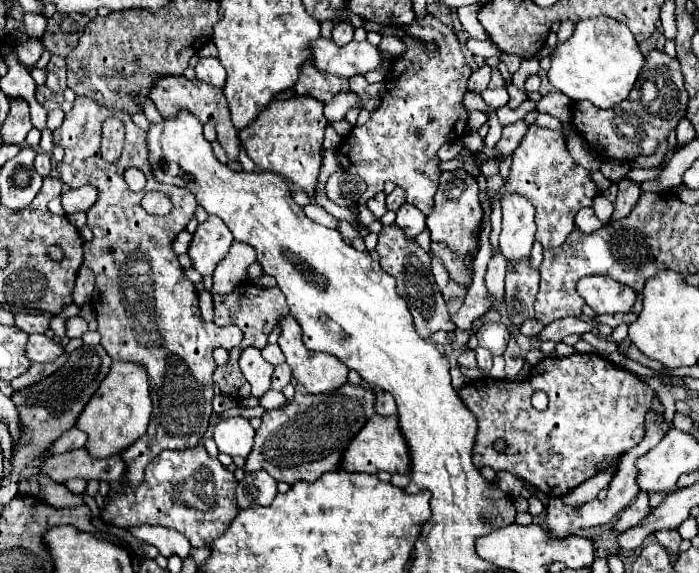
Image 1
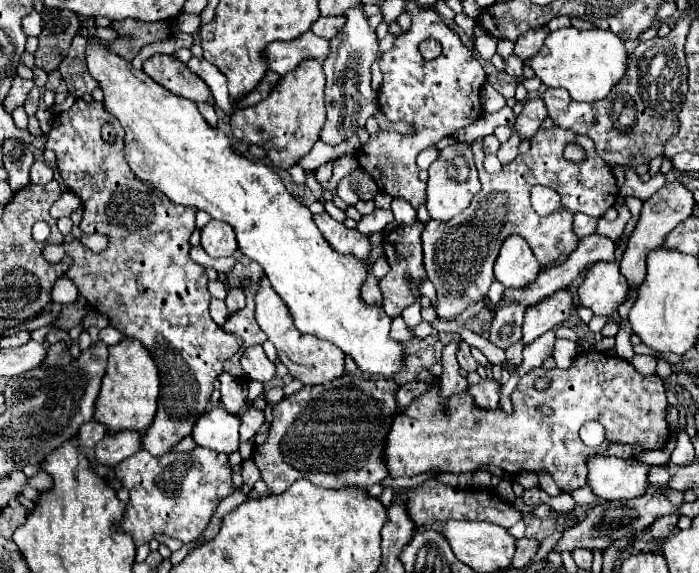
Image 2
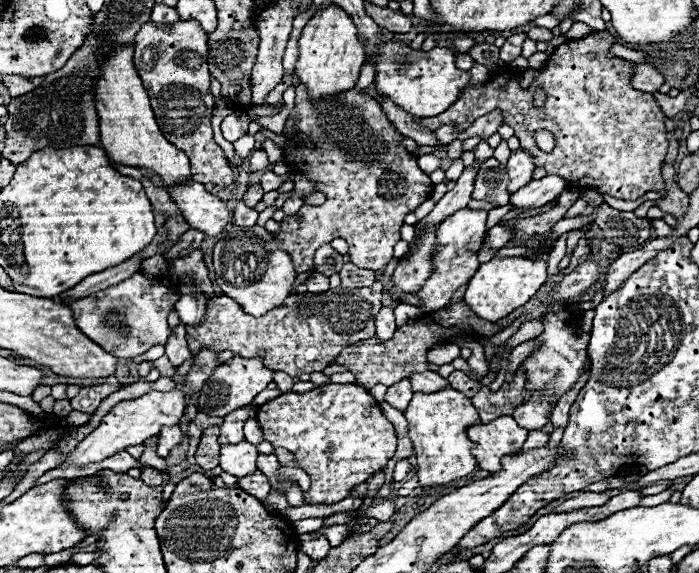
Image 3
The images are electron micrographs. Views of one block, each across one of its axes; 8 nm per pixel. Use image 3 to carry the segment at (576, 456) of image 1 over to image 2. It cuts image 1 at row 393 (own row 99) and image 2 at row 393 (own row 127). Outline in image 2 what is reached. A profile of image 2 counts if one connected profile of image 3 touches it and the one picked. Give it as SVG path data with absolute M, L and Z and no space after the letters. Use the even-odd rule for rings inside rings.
M596 350L580 352L574 358L574 364L566 370L560 370L560 368L552 368L552 370L534 368L534 370L530 370L524 378L520 378L520 382L510 398L514 404L512 414L506 414L500 408L484 410L474 404L472 396L466 390L460 394L452 394L448 400L444 400L440 396L440 384L434 382L430 386L430 390L426 390L416 400L412 400L408 410L396 412L396 416L392 416L392 426L390 426L390 432L386 434L386 446L384 446L384 464L388 468L390 478L418 476L418 474L432 472L432 470L436 474L474 472L482 466L494 466L494 468L508 472L508 474L518 474L524 470L548 472L562 492L572 492L572 490L582 488L586 484L584 460L588 454L602 452L612 442L634 444L634 446L642 446L646 450L660 450L670 438L670 430L668 430L668 422L666 422L668 400L666 400L662 380L658 376L642 376L626 360L616 358L616 356L608 356L608 354L602 354ZM538 378L550 380L550 386L546 390L538 390L534 386ZM538 406L550 406L554 414L552 416L540 414ZM588 420L600 420L606 428L606 440L596 450L588 448L580 440L580 434L578 434L580 428Z

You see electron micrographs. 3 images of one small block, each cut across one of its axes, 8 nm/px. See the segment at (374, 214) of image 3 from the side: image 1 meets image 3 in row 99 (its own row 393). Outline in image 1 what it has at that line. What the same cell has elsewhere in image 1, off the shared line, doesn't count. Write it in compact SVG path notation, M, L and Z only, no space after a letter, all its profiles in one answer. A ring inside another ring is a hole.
M296 384L296 396L284 410L268 410L262 416L262 426L256 430L254 448L246 458L244 472L266 470L276 482L294 484L298 480L316 480L324 472L338 470L340 458L352 436L374 416L374 392L362 386L344 384L330 394L308 394Z

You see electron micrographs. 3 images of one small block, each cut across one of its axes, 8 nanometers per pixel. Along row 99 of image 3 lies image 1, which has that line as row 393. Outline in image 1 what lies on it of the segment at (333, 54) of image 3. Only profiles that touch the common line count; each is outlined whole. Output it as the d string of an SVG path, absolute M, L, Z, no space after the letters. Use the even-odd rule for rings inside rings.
M284 316L280 320L280 326L282 326L282 334L278 338L278 346L282 348L282 354L286 356L286 364L290 366L294 380L302 384L310 394L334 392L348 382L348 368L336 356L330 356L326 352L312 352L304 346L300 324L292 316Z

